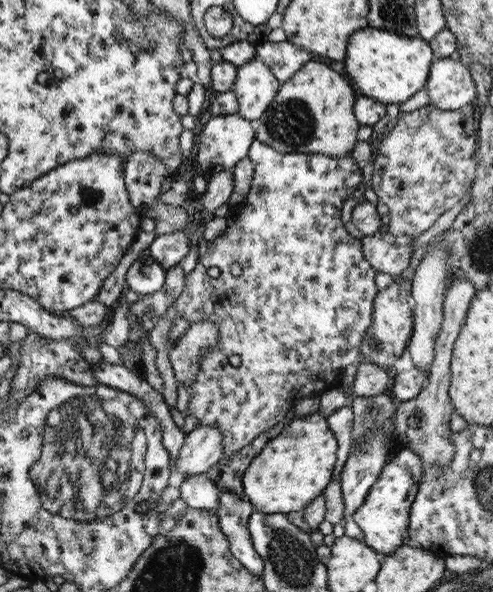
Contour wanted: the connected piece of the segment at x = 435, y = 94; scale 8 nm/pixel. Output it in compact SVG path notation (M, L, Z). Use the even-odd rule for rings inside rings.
M456 57L436 59L426 82L430 104L447 111L468 107L477 91L472 77L470 68Z

